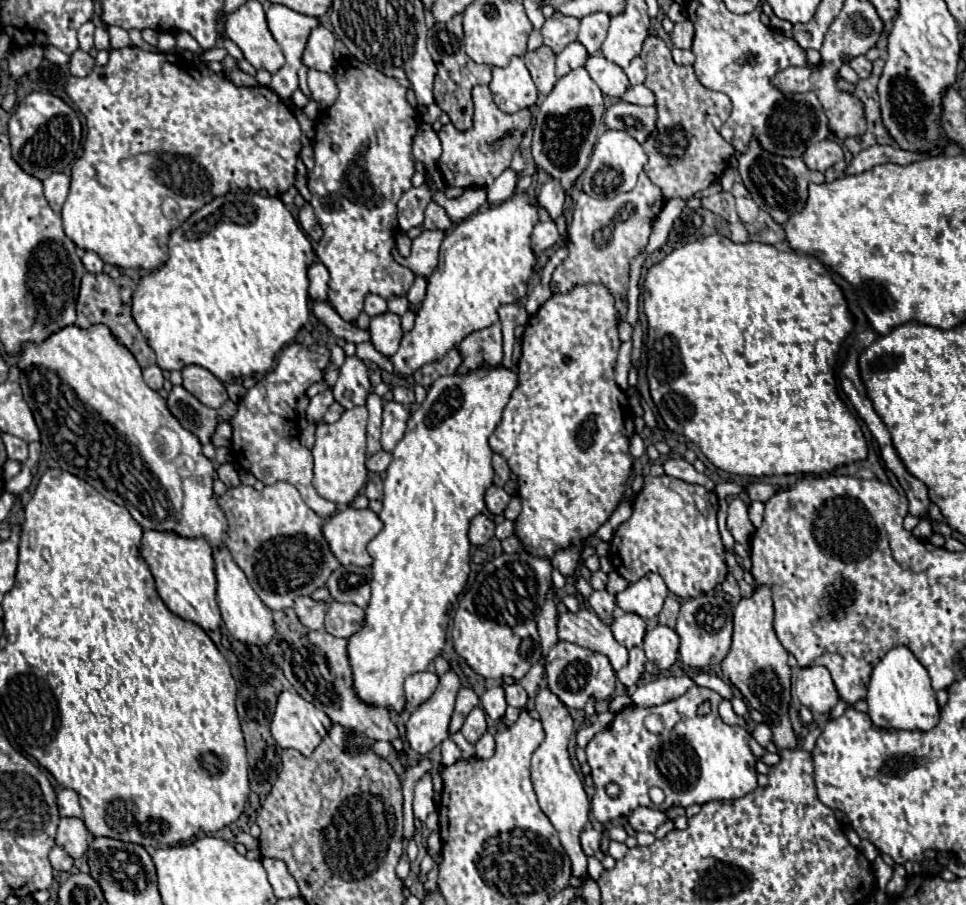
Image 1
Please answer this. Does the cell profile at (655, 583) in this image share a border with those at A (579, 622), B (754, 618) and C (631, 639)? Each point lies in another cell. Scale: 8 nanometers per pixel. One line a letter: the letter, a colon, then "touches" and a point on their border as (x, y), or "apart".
A: apart
B: apart
C: touches (635, 613)

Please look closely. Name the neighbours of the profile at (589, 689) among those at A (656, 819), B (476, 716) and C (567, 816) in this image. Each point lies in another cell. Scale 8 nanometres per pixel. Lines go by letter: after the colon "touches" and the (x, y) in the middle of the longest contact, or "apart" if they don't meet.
A: apart
B: apart
C: touches (556, 696)

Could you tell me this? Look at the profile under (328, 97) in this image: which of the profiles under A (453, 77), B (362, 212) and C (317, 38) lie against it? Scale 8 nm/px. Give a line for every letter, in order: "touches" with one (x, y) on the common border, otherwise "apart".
A: apart
B: touches (337, 95)
C: touches (321, 71)

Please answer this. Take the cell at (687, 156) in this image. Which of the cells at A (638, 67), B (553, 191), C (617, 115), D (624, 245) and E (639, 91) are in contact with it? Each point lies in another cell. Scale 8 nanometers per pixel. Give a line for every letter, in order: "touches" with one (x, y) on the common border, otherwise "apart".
A: touches (645, 69)
B: apart
C: touches (656, 124)
D: touches (655, 185)
E: touches (652, 92)

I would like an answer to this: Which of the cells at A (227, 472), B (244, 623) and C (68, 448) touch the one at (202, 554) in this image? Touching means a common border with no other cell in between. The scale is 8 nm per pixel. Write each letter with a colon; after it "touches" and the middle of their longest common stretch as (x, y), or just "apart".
A: apart
B: touches (216, 587)
C: touches (182, 536)

